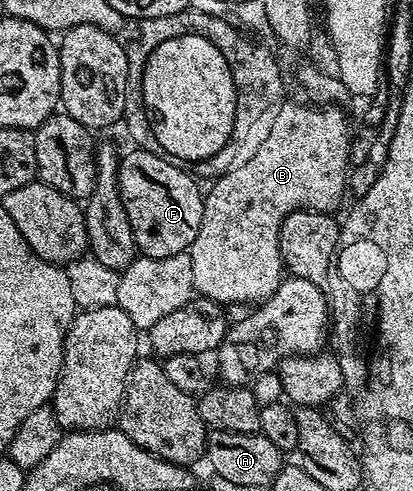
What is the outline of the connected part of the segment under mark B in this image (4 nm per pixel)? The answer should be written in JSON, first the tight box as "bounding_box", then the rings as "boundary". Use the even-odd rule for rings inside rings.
{"bounding_box":[186,100,350,308],"boundary":[[[292,100],[285,101],[284,106],[278,112],[278,116],[270,128],[270,136],[267,136],[266,140],[262,141],[262,146],[258,148],[254,156],[251,156],[250,160],[238,168],[234,168],[228,174],[217,177],[209,185],[213,185],[209,190],[207,187],[204,194],[202,224],[198,228],[198,236],[192,241],[191,246],[186,251],[190,256],[190,268],[194,268],[194,291],[199,297],[209,298],[228,308],[238,305],[239,302],[252,302],[251,304],[265,302],[280,287],[282,281],[282,263],[280,261],[280,229],[282,228],[282,220],[286,220],[286,216],[293,214],[295,210],[335,211],[335,206],[343,200],[344,196],[346,197],[350,163],[348,164],[348,126],[344,123],[344,118],[346,119],[345,111],[337,108],[335,105],[325,105],[323,108],[315,104],[303,105],[299,106],[298,103],[292,102]]]}

